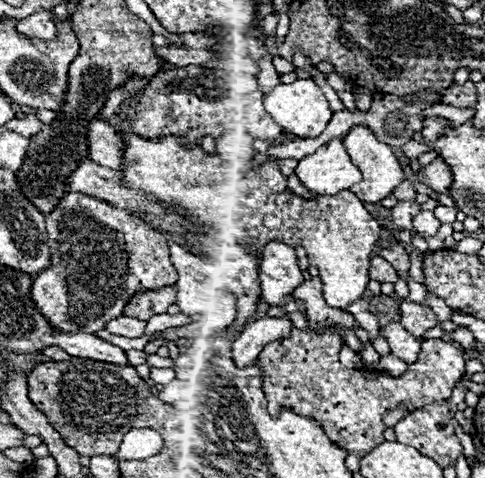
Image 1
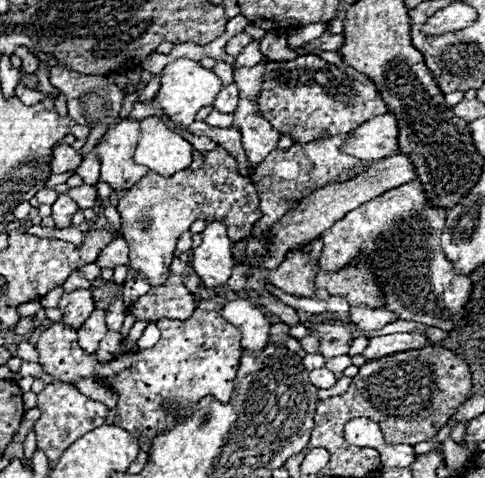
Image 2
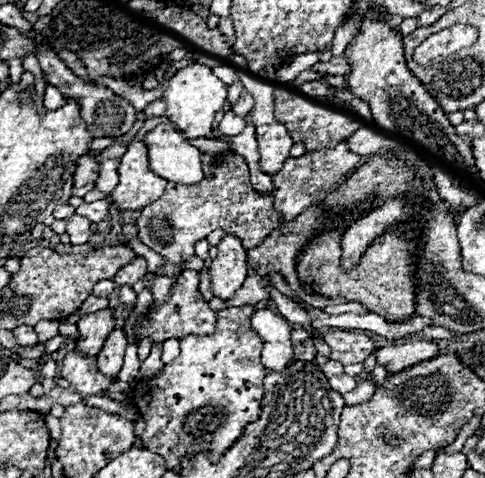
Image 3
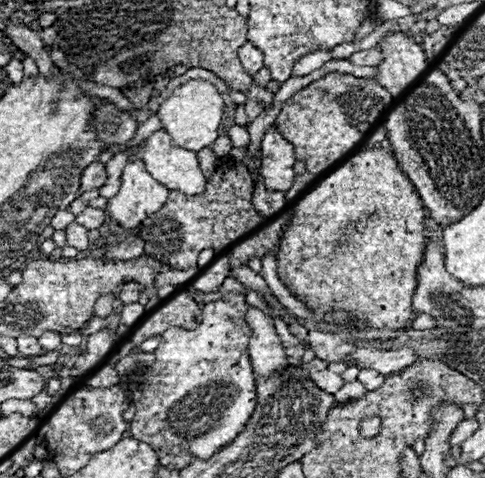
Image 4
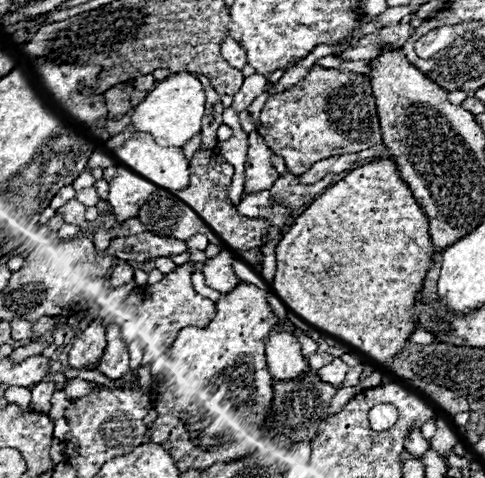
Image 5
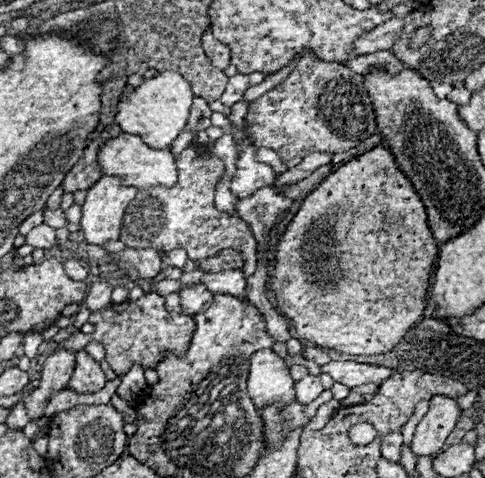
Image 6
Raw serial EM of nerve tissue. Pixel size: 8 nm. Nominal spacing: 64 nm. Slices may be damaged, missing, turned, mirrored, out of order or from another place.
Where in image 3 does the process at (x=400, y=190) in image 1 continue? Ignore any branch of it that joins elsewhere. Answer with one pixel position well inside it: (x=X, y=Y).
(x=109, y=167)

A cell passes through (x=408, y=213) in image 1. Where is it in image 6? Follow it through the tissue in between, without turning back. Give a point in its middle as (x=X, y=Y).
(x=55, y=217)

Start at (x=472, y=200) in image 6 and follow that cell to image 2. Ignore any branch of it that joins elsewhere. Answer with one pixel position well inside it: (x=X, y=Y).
(x=376, y=41)

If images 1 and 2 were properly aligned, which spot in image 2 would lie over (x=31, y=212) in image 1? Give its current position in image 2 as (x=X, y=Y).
(x=463, y=198)

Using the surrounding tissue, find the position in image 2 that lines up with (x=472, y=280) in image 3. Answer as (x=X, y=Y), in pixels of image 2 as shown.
(x=452, y=282)

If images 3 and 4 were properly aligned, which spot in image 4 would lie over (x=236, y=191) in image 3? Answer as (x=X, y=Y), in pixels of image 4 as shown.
(x=241, y=203)

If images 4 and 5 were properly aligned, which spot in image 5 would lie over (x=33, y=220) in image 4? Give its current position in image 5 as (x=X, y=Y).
(x=36, y=198)

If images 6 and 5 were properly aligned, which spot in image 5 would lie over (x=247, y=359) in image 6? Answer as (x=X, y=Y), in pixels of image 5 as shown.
(x=268, y=343)

